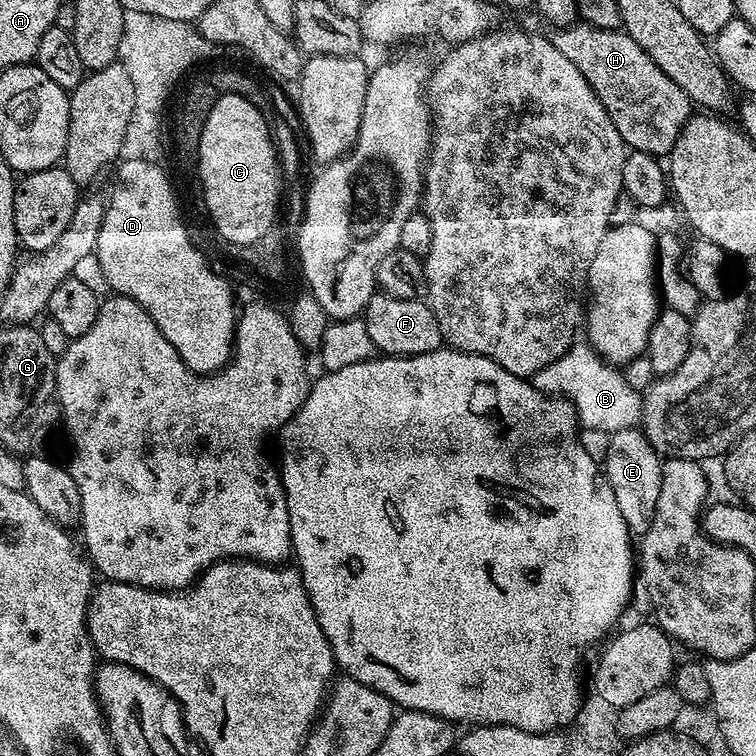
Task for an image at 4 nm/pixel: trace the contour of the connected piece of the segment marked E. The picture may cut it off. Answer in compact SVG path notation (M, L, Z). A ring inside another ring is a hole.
M639 427L613 432L607 440L604 460L602 456L604 477L610 482L610 490L614 490L614 499L618 501L618 510L622 510L629 533L642 534L650 530L658 506L658 490L662 490L662 457Z

